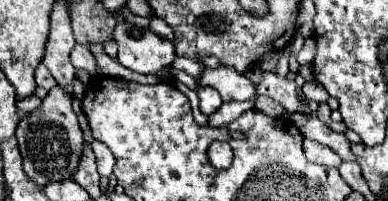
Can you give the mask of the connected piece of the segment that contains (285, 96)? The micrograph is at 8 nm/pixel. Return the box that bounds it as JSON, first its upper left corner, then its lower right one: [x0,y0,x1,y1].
[255,72,309,114]

